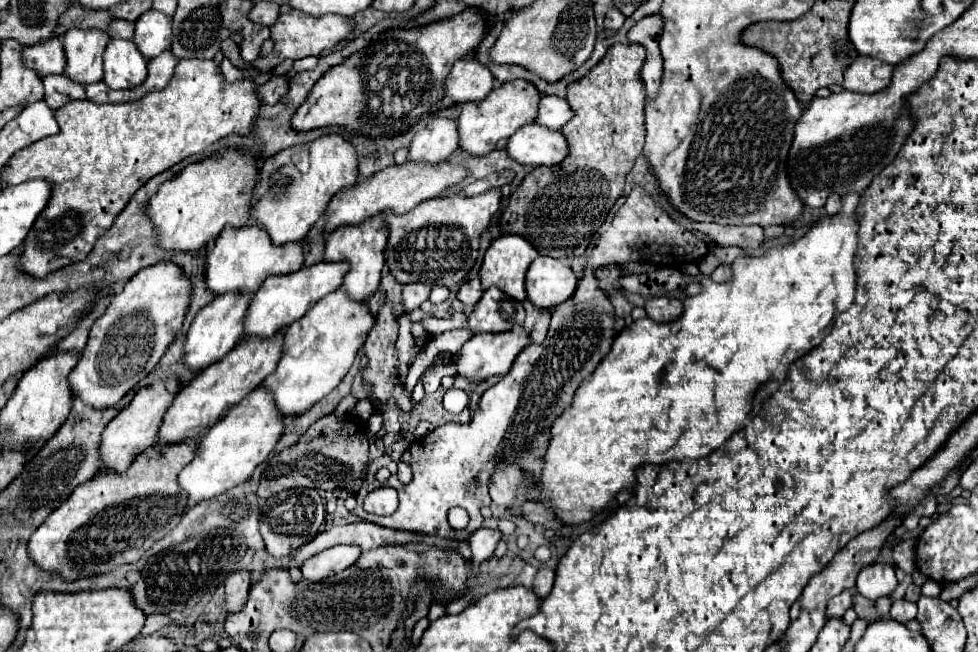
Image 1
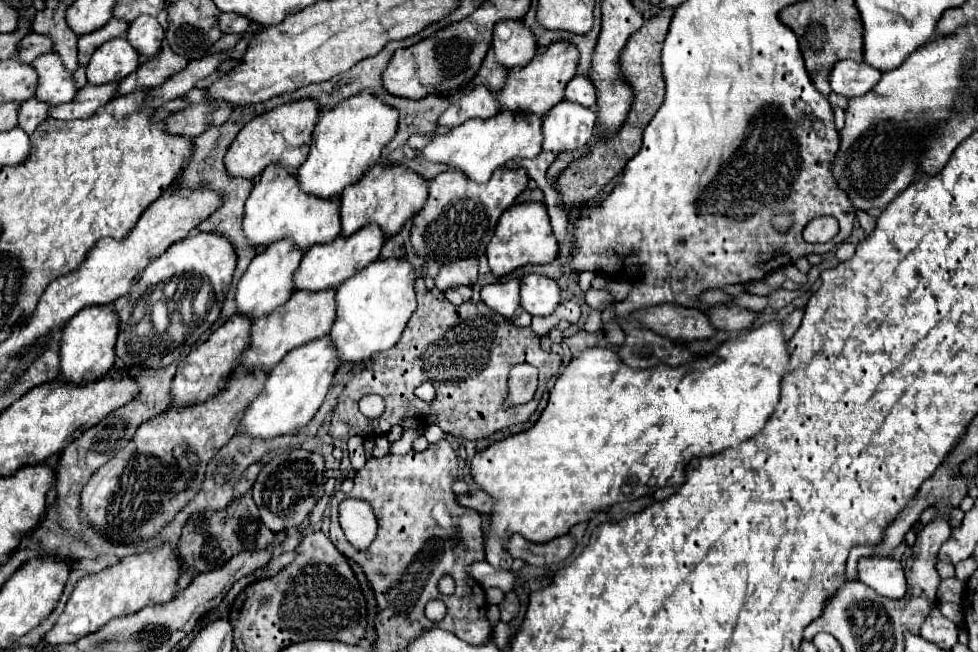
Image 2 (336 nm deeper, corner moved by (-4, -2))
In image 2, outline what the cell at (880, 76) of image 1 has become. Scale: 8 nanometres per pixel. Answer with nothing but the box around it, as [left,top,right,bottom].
[828,61,882,99]

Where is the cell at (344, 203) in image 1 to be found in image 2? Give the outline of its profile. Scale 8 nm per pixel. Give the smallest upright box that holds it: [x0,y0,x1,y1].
[422,111,542,183]

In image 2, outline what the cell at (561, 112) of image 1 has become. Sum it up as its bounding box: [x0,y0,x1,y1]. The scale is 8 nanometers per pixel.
[566,75,596,107]

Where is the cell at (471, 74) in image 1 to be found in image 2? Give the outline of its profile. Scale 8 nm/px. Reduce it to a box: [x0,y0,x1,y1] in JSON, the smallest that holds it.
[492,21,538,69]

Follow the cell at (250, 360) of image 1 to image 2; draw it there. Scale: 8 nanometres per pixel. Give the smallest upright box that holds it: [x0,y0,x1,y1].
[240,291,336,371]

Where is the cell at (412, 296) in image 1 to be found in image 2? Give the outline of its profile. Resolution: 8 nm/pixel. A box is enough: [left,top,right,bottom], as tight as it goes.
[436,259,478,291]

